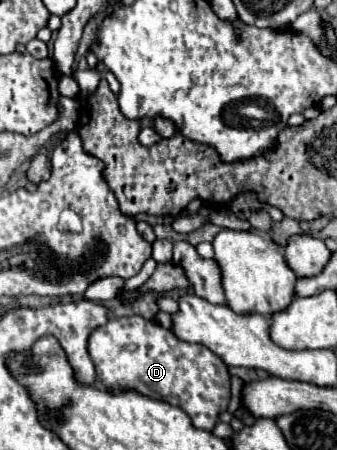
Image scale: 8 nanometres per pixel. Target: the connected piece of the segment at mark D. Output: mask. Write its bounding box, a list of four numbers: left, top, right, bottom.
[89,315,231,431]

